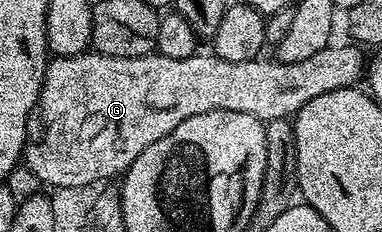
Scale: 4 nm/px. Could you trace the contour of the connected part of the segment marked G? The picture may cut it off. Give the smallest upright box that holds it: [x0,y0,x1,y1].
[24,43,363,189]

